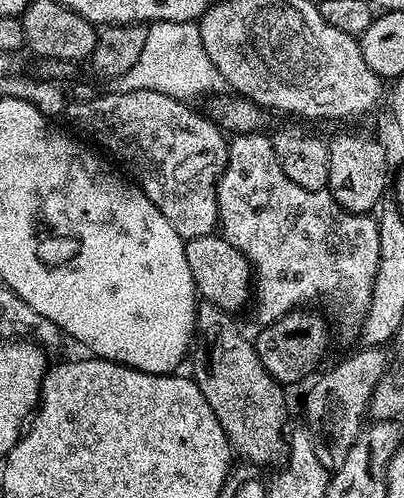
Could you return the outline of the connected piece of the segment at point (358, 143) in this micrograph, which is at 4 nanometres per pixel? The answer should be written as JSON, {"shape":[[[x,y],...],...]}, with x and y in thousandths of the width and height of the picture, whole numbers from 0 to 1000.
{"shape":[[[839,269],[829,279],[817,279],[809,380],[824,402],[834,402],[834,410],[844,410],[844,418],[866,430],[926,424],[950,404],[948,388],[958,382],[955,297],[908,269]]]}

